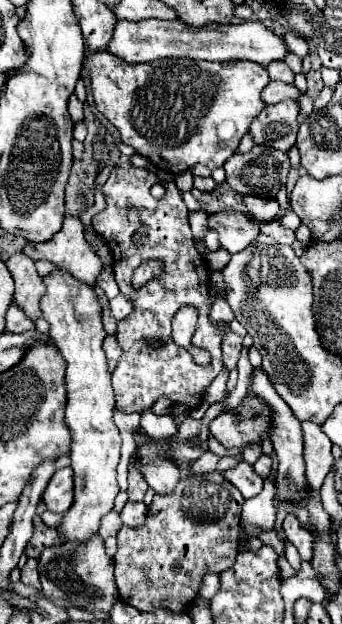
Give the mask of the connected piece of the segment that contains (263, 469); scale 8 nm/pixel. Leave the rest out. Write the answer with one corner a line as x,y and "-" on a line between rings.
263,454
263,456
253,464
253,468
255,468
255,472
257,472
259,476
267,478
272,469
272,460
269,456

